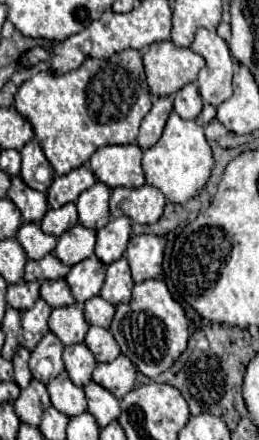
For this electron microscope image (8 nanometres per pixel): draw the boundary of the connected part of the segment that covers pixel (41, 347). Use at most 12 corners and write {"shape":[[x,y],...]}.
{"shape":[[53,333],[37,343],[31,351],[29,369],[35,371],[41,359],[53,363],[49,379],[63,371],[63,343]]}

